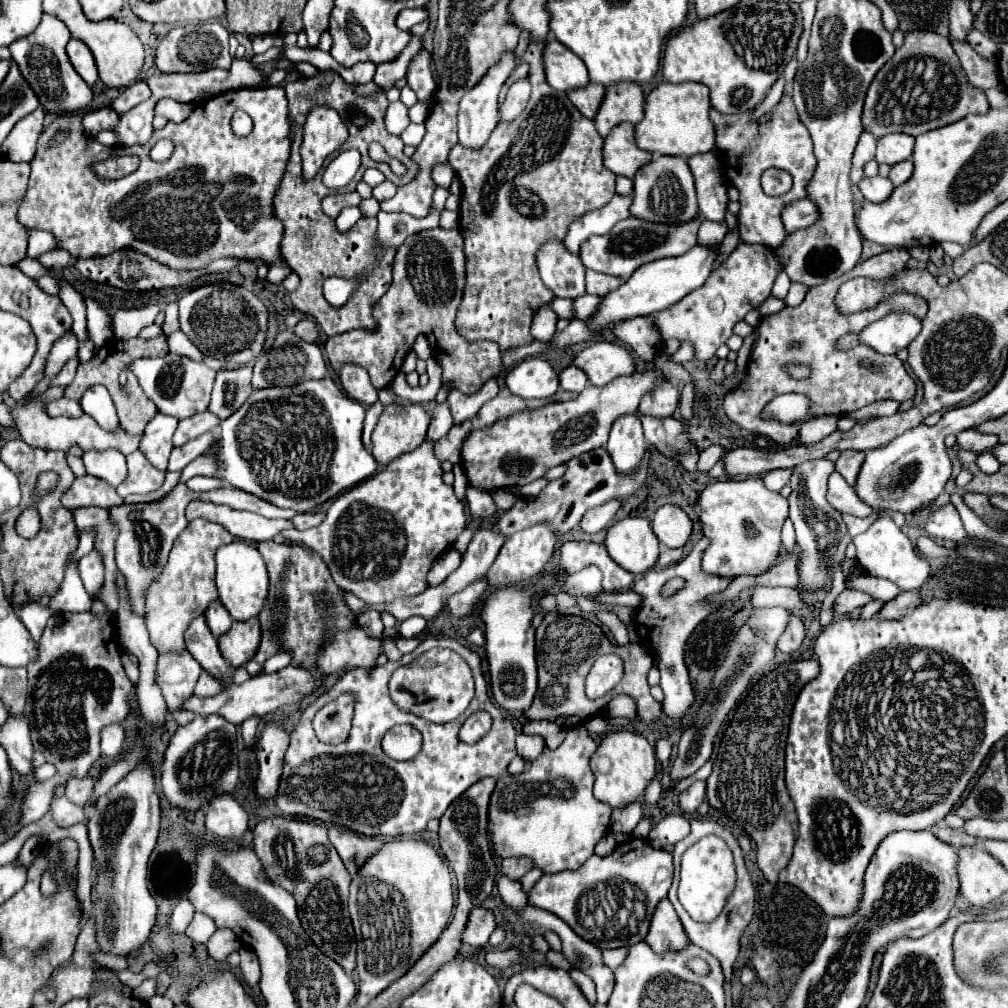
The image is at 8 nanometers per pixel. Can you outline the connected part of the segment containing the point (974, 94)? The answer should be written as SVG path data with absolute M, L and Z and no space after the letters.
M909 31L905 35L903 45L895 51L891 61L879 69L873 83L869 85L863 105L861 125L863 131L871 133L875 139L881 139L883 135L889 133L907 133L911 137L917 137L925 131L951 125L969 113L987 113L987 111L989 111L989 103L985 93L971 87L949 39L933 31Z

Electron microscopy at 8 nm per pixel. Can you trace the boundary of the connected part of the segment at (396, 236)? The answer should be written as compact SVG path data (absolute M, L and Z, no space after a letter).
M437 186L433 194L433 209L425 219L417 219L417 217L409 217L405 213L379 213L379 225L377 225L377 233L375 233L375 243L379 249L393 249L397 251L403 241L419 231L427 229L435 229L439 227L439 213L443 213L445 207L445 199L447 199L449 191Z

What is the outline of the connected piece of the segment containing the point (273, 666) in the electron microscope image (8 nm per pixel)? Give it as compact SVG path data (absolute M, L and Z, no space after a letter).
M279 653L279 655L275 655L275 657L271 657L267 663L265 663L265 667L263 667L263 673L265 675L269 675L269 673L275 673L275 671L279 671L279 669L283 669L283 667L287 667L291 663L291 653Z

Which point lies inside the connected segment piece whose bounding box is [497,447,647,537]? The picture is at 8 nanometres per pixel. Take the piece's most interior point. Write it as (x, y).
(591, 479)

